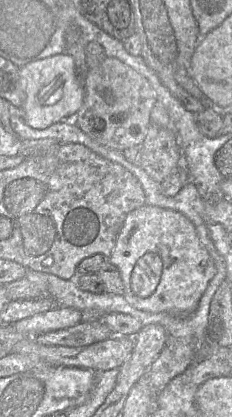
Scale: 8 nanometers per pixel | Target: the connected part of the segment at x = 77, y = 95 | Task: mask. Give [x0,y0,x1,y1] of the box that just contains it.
[20,52,85,129]

